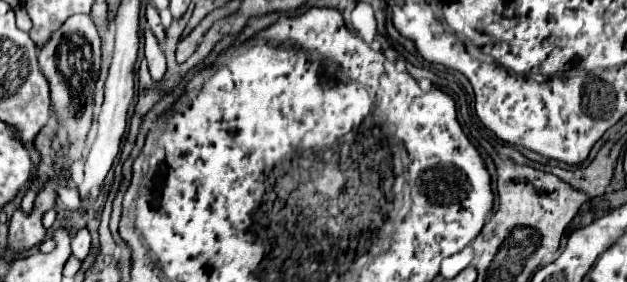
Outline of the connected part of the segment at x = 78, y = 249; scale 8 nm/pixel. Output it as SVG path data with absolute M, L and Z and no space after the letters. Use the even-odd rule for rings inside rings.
M80 229L74 237L72 237L72 255L78 259L84 259L90 251L90 233L88 229Z

